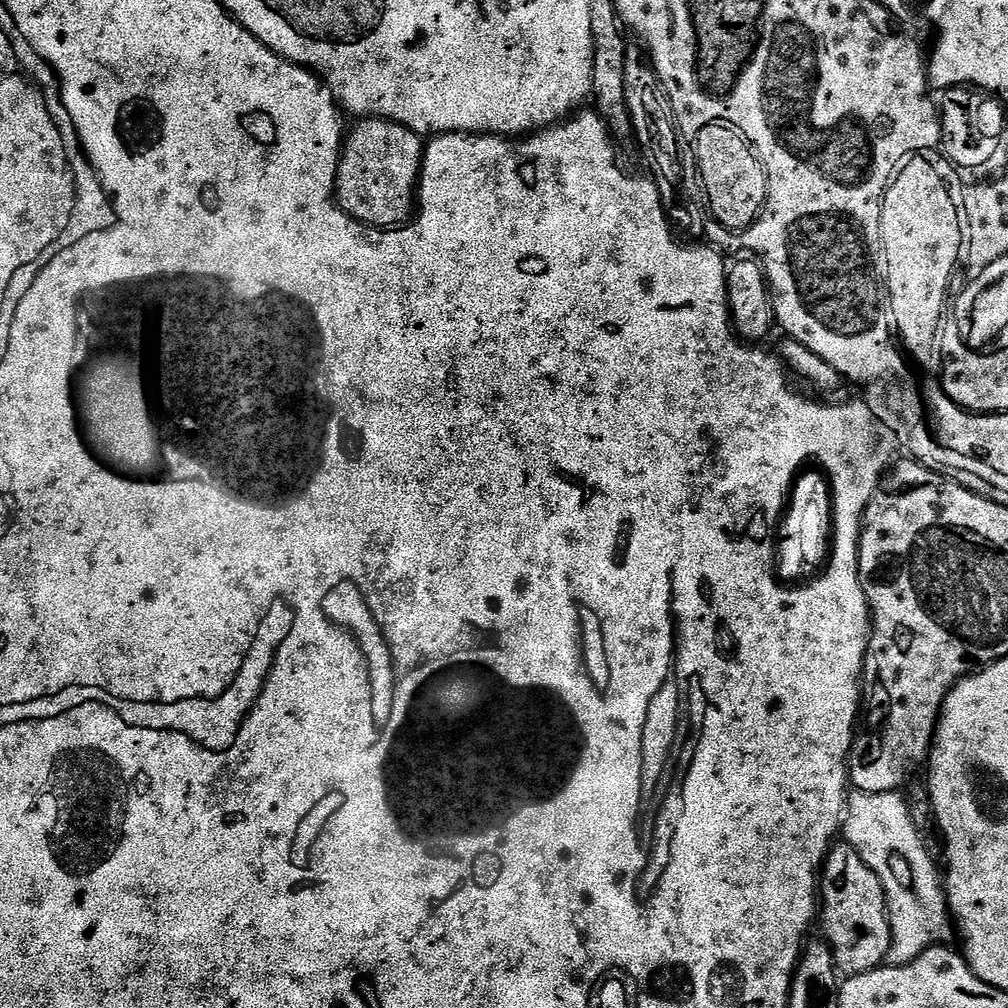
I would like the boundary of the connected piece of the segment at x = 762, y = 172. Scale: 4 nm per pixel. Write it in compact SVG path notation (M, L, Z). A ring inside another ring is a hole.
M721 122L703 127L694 137L693 144L696 144L692 148L693 154L696 155L696 172L700 175L700 184L704 187L705 194L708 195L708 208L712 211L713 218L724 227L724 230L731 230L736 234L743 232L760 217L764 201L768 198L766 170L760 157L756 155L756 149L735 126Z

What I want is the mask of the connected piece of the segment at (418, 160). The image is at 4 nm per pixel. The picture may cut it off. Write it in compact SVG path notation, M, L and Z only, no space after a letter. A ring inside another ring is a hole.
M379 117L364 118L356 124L341 149L335 201L362 224L385 230L402 226L411 219L416 206L424 160L423 139L408 127Z

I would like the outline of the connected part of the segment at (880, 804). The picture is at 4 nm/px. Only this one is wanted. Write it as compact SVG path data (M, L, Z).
M899 791L895 792L857 792L851 793L848 809L844 812L843 839L854 851L878 874L882 882L882 890L888 899L888 921L892 927L892 945L888 951L887 963L909 964L918 958L927 948L939 945L948 936L950 928L950 909L948 898L944 891L941 873L936 873L933 853L929 852L918 830L914 830L912 811Z

